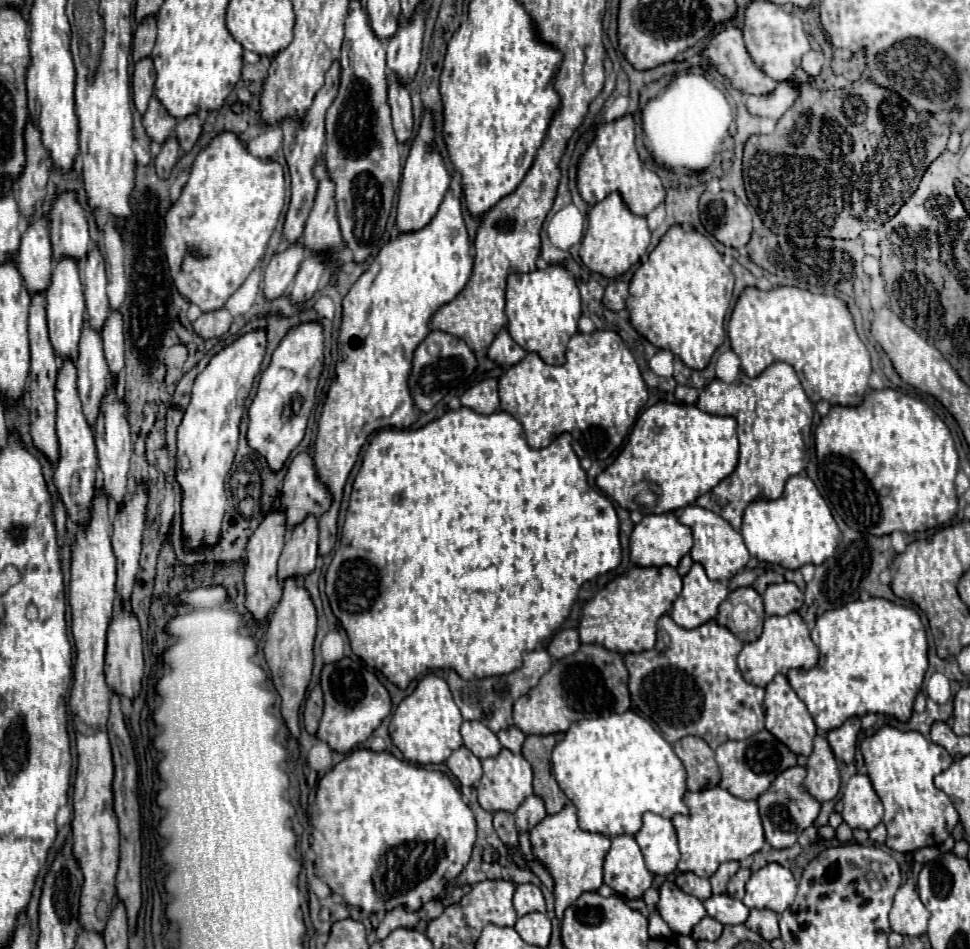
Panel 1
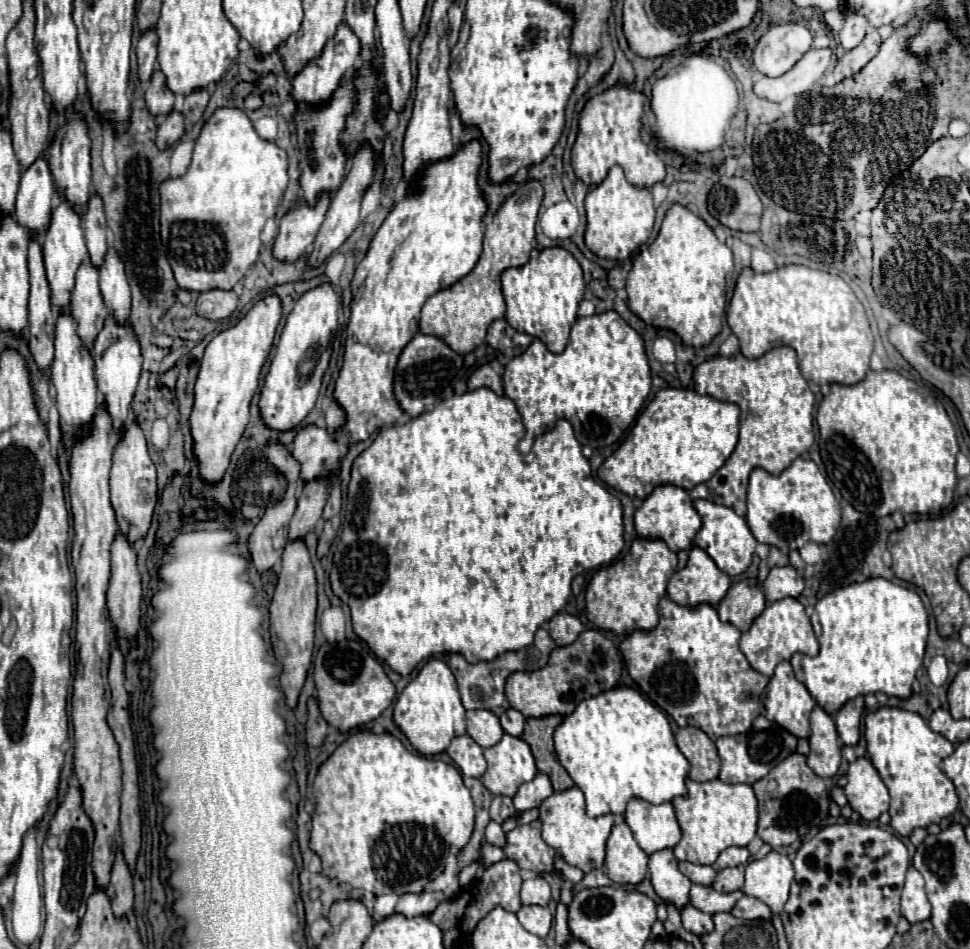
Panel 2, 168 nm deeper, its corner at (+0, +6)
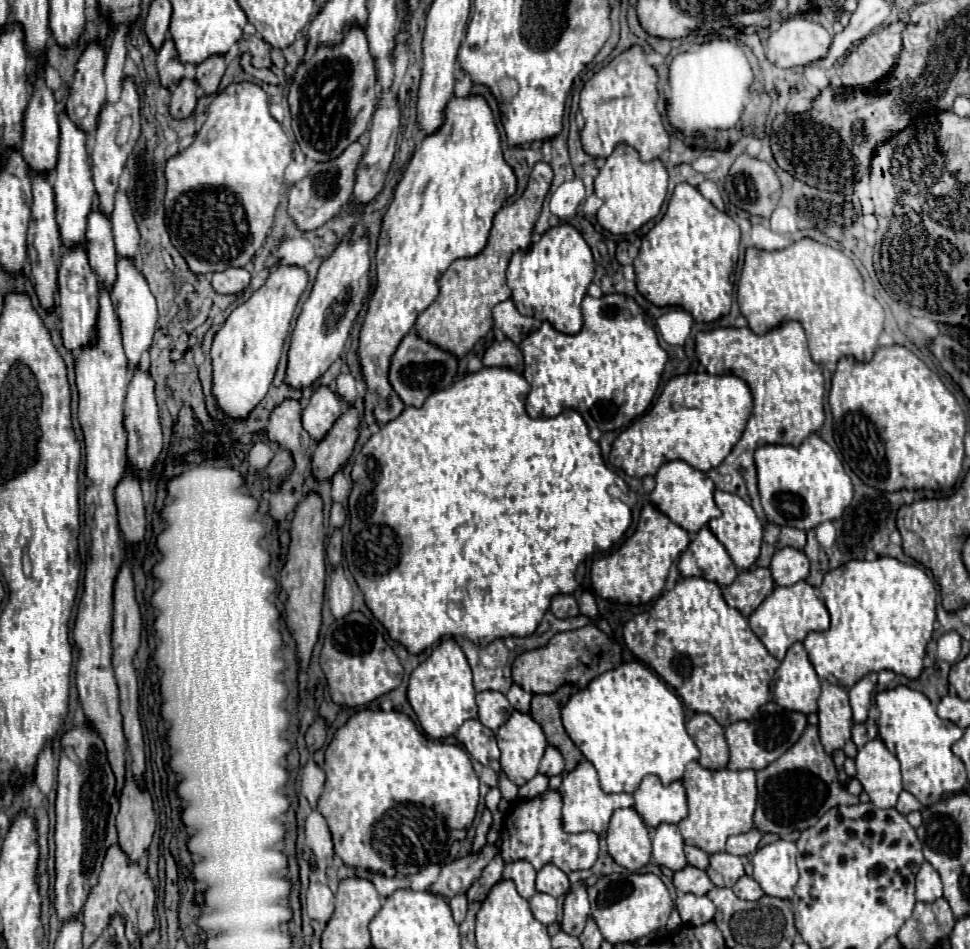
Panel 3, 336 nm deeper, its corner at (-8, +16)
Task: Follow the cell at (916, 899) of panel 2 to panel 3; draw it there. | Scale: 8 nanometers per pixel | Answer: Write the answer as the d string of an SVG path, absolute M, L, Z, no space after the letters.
M924 862L916 874L916 900L918 902L936 902L942 898L942 882L938 872Z

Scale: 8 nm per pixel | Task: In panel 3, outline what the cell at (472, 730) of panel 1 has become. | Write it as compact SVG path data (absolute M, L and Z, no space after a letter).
M488 690L488 692L480 692L476 696L476 704L478 704L478 720L490 728L490 730L498 730L514 712L514 708L510 706L510 702L506 700L504 694Z

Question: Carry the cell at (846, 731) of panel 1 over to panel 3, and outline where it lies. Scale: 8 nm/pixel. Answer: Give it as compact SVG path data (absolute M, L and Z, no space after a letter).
M876 674L864 676L858 684L854 684L848 694L850 694L850 706L852 706L852 718L856 724L862 724L868 716L868 710L872 706L872 692L876 686Z

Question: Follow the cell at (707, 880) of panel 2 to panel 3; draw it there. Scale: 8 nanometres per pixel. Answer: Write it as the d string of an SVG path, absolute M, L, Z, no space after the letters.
M686 846L684 852L686 852L686 860L688 860L690 866L696 866L700 870L706 870L708 868L710 862L708 862L708 854L704 850L700 850L696 846Z

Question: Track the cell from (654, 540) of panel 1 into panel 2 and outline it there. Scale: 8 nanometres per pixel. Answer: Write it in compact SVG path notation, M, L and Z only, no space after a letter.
M672 484L656 486L652 490L652 494L644 500L644 504L636 510L634 522L636 522L638 536L642 536L642 538L662 538L670 546L670 550L674 550L674 552L690 548L696 532L702 526L702 518L694 508L694 500L690 498L688 490L684 490L680 486L672 486Z

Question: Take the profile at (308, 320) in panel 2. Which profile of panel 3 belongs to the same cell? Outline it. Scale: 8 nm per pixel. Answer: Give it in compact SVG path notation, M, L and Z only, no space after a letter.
M346 236L340 246L322 262L316 282L308 300L302 306L302 312L296 320L290 350L288 350L288 368L284 382L290 388L310 388L328 368L338 360L344 350L344 342L350 334L352 322L356 320L366 296L370 290L370 256L368 256L368 238L350 242Z

